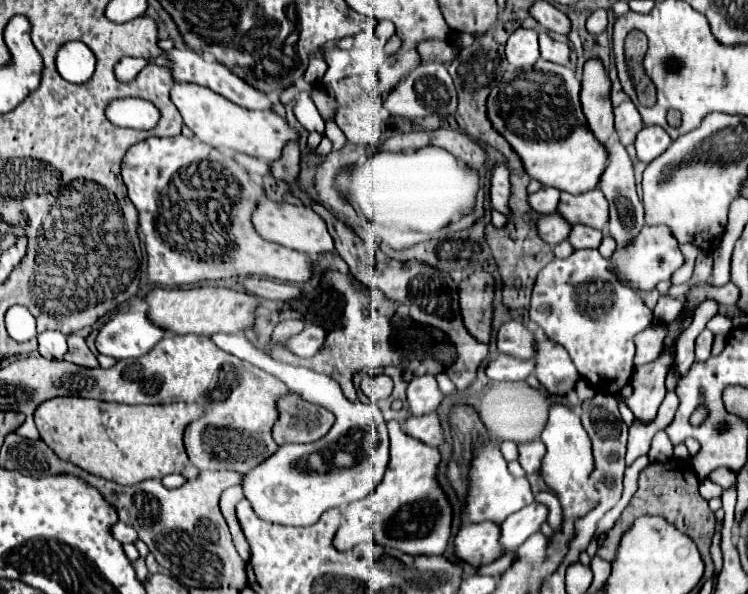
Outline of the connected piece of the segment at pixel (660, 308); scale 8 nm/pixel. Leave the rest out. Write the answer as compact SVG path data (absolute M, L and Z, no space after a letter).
M660 297L656 307L654 307L654 317L658 321L664 321L665 324L669 324L680 315L682 311L682 301L678 299L670 299L670 297Z

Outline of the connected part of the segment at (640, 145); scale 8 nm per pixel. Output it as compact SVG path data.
M658 125L642 127L638 137L636 137L638 159L644 161L644 163L650 163L658 155L662 155L670 147L670 143L672 143L672 139L670 139L670 135L662 127L658 127Z

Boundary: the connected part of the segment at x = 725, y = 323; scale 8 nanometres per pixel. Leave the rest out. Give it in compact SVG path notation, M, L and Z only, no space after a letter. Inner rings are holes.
M714 315L710 321L708 321L708 325L706 325L714 335L718 335L718 333L728 333L730 329L732 329L732 319L728 317L728 315Z

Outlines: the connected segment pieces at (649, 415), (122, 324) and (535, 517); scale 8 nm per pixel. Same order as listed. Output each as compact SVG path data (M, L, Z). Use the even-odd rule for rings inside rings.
M660 355L660 359L656 359L654 363L640 365L634 369L630 381L634 393L626 397L624 403L642 423L650 423L656 417L656 411L666 395L664 379L672 367L672 361L674 361L672 355Z
M124 311L110 319L96 337L96 349L114 359L136 359L146 355L162 337L164 329L154 325L144 311Z
M536 501L524 507L522 511L516 511L510 517L506 517L506 521L502 521L502 539L500 539L504 551L506 553L514 551L532 533L540 531L540 525L546 521L546 517L548 517L548 507Z

